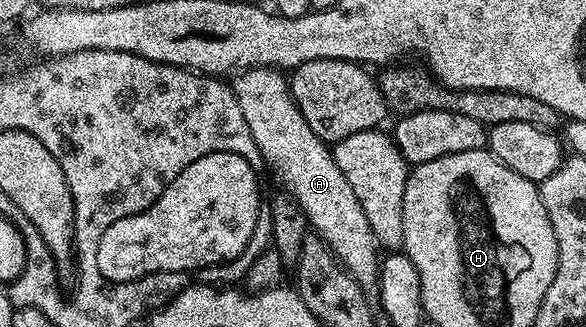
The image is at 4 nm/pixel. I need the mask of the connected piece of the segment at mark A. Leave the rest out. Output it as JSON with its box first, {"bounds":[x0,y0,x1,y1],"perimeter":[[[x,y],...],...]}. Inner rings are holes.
{"bounds":[230,66,382,295],"perimeter":[[[254,66],[237,73],[230,85],[238,100],[240,116],[246,120],[248,134],[254,136],[259,157],[264,157],[284,177],[291,198],[308,217],[309,227],[336,253],[351,278],[365,294],[375,295],[382,260],[376,256],[378,243],[370,228],[370,220],[366,220],[366,212],[362,212],[354,188],[350,188],[350,180],[346,180],[338,164],[334,164],[329,143],[314,136],[310,124],[306,124],[298,104],[292,99],[289,79],[275,68]]]}

